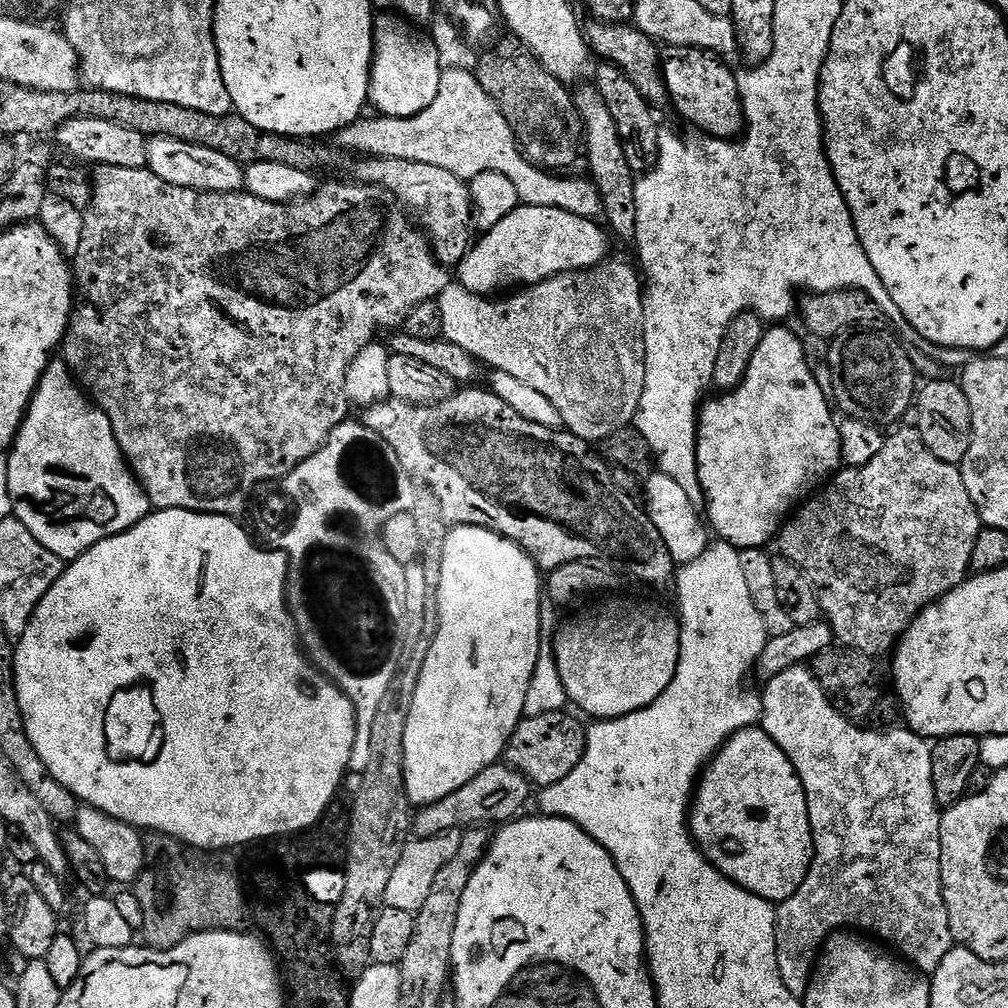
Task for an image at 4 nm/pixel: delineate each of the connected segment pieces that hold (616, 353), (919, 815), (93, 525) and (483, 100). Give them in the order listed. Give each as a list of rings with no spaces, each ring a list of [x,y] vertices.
[[[609,258],[596,268],[586,268],[583,272],[563,272],[550,277],[549,280],[521,287],[503,298],[480,296],[477,292],[466,290],[458,282],[449,283],[447,290],[438,298],[442,310],[443,339],[454,342],[454,346],[462,346],[462,350],[475,356],[477,361],[483,362],[485,365],[487,365],[486,363],[490,364],[491,369],[506,374],[514,374],[514,378],[526,382],[526,386],[534,386],[534,390],[538,390],[540,394],[546,394],[546,398],[550,398],[557,410],[560,411],[563,423],[573,436],[578,436],[589,442],[595,442],[595,440],[603,442],[621,432],[622,429],[629,427],[639,417],[640,405],[644,403],[644,388],[647,386],[647,362],[644,348],[646,292],[642,287],[641,273],[637,269],[636,272],[630,265],[623,264],[622,261],[615,260],[615,258]]]
[[[811,667],[791,668],[778,676],[771,677],[767,683],[768,690],[762,694],[762,727],[765,732],[770,734],[770,738],[774,738],[774,742],[778,742],[778,746],[782,746],[782,750],[796,767],[796,773],[802,778],[804,789],[808,795],[808,809],[810,810],[814,841],[812,868],[808,871],[806,882],[778,908],[780,973],[784,984],[794,995],[801,998],[807,996],[824,944],[828,941],[829,936],[841,930],[863,930],[865,933],[875,934],[881,941],[887,942],[889,945],[897,944],[897,946],[892,946],[899,949],[919,971],[925,974],[936,973],[938,966],[942,966],[946,954],[950,954],[950,950],[954,947],[954,941],[950,930],[950,914],[944,901],[944,871],[942,870],[944,847],[940,837],[944,833],[944,826],[942,805],[936,794],[936,762],[933,745],[928,745],[931,743],[925,737],[916,735],[915,732],[904,726],[901,726],[897,732],[888,732],[892,730],[869,730],[867,727],[852,723],[837,707],[832,697],[824,691],[823,685],[816,679],[816,673]]]
[[[53,359],[52,363],[48,365],[47,371],[44,372],[44,377],[41,378],[40,384],[36,388],[36,394],[32,397],[31,404],[28,405],[28,414],[24,417],[24,424],[16,436],[15,444],[7,453],[6,459],[8,462],[8,493],[12,499],[12,512],[15,519],[20,520],[22,526],[26,526],[26,530],[30,530],[30,534],[34,534],[34,538],[38,538],[40,545],[46,550],[50,550],[50,554],[54,554],[62,561],[77,560],[82,554],[86,554],[91,548],[98,546],[98,542],[128,532],[134,525],[141,524],[150,515],[148,495],[144,493],[144,487],[140,485],[132,469],[128,467],[124,451],[118,446],[118,438],[114,434],[114,426],[110,422],[110,418],[101,408],[94,406],[93,401],[86,395],[85,389],[72,375],[63,359]]]
[[[453,68],[445,69],[440,75],[438,97],[426,111],[422,111],[410,119],[373,117],[370,120],[361,118],[355,123],[341,128],[335,135],[335,143],[341,149],[354,150],[360,152],[359,155],[362,156],[404,159],[438,166],[465,180],[471,180],[478,174],[485,173],[486,170],[494,170],[496,173],[505,174],[517,187],[523,205],[562,209],[588,219],[597,219],[603,213],[600,192],[591,179],[585,178],[584,180],[578,178],[579,176],[557,176],[547,173],[525,159],[516,141],[516,136],[505,121],[505,116],[494,100],[486,94],[486,90],[482,88],[473,72],[454,70]]]

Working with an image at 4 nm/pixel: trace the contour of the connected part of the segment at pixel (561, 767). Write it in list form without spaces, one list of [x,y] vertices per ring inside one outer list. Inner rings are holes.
[[[555,712],[554,714],[525,718],[516,727],[516,733],[513,734],[512,741],[508,744],[506,749],[507,763],[518,769],[537,789],[543,790],[555,784],[560,784],[562,778],[569,776],[584,758],[584,751],[588,745],[588,734],[585,725],[580,725],[574,717],[568,715],[564,712]]]

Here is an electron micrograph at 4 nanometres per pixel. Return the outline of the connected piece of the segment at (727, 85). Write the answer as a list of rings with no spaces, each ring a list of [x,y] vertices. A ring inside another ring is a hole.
[[[673,48],[663,53],[664,84],[676,103],[676,108],[693,124],[693,129],[718,140],[739,137],[746,128],[746,100],[742,95],[742,80],[735,76],[719,55],[703,48]]]

